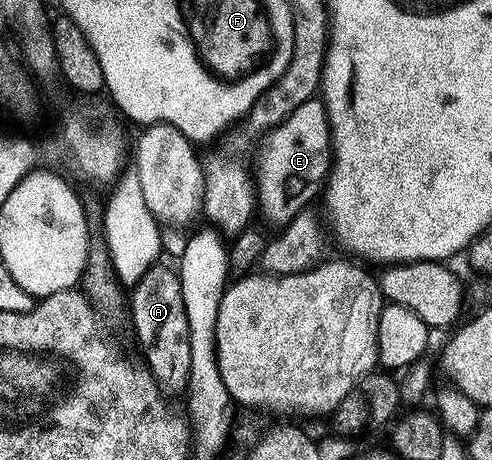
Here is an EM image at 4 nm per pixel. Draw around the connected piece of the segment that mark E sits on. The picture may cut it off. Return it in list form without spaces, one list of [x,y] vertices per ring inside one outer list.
[[[317,97],[309,98],[278,126],[273,126],[257,143],[258,155],[252,166],[252,185],[256,191],[256,210],[274,228],[281,228],[299,211],[319,197],[330,170],[330,126],[326,110]]]

